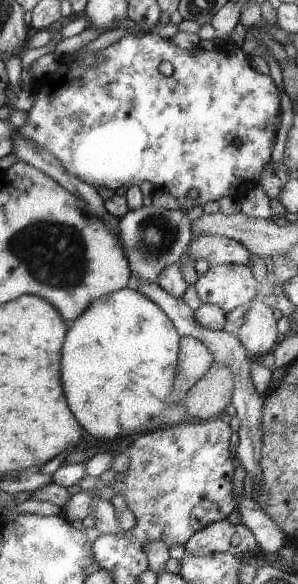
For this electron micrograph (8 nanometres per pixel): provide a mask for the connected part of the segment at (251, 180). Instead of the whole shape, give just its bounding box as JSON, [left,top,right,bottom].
[18,33,280,212]

